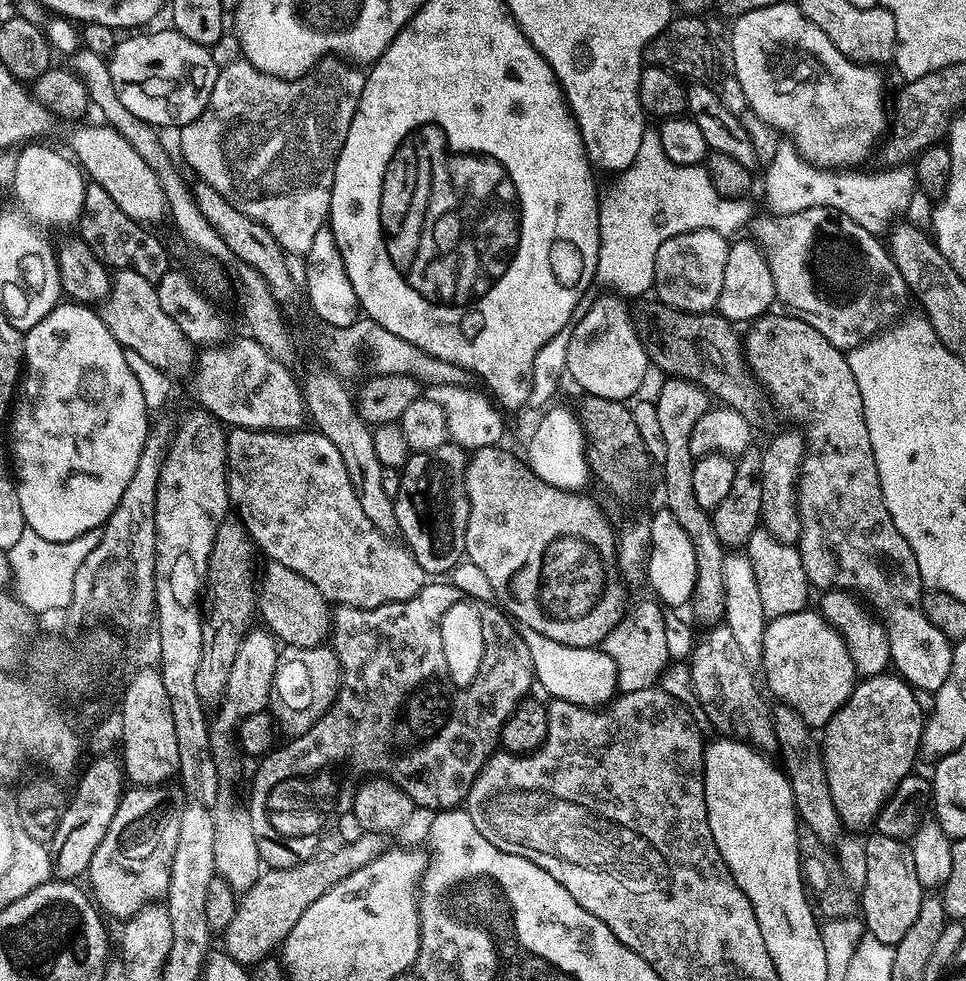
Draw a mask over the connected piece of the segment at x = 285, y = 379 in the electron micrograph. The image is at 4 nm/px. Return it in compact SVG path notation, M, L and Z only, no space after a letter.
M251 338L234 340L225 346L205 347L199 353L198 365L194 370L196 400L200 403L197 405L208 415L216 417L221 425L232 428L254 428L283 434L292 434L303 429L304 420L306 424L306 409L301 381L292 377L292 372L283 364L283 359L267 352L258 341Z

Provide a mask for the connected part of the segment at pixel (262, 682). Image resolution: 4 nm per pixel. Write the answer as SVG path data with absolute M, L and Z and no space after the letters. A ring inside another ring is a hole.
M256 627L241 636L238 654L234 654L234 666L230 666L230 678L218 704L220 709L217 710L216 716L214 712L214 732L217 737L226 735L231 728L233 731L238 722L245 720L250 714L258 714L269 707L273 690L272 679L280 648L271 632L263 627Z

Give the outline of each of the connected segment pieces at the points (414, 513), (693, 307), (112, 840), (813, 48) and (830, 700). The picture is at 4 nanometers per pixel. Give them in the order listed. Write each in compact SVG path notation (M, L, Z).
M451 442L433 452L412 452L400 472L400 489L394 498L396 526L403 543L426 574L451 573L465 559L466 526L470 498L466 490L469 453Z
M709 228L690 230L662 242L658 258L654 258L654 296L659 303L677 308L683 312L711 312L716 308L718 294L722 294L722 277L726 271L726 254L729 237L718 234Z
M172 786L129 787L120 797L120 805L114 814L114 822L110 822L110 830L106 830L106 838L102 838L98 850L94 850L94 858L90 858L86 880L92 883L91 895L97 901L100 899L104 903L103 911L117 916L117 921L130 919L142 906L159 901L168 891L174 846L178 846L178 822L182 822L181 789L168 787Z
M777 2L774 6L750 10L746 14L735 17L731 24L733 68L731 71L736 77L738 86L742 86L742 94L746 94L746 102L752 112L758 114L758 118L762 118L762 122L766 122L775 128L777 133L792 139L801 155L820 168L844 170L849 166L859 165L856 163L867 156L868 151L871 150L872 146L874 148L877 145L886 130L886 100L884 104L884 84L880 81L879 74L876 73L879 71L875 67L856 64L852 60L846 59L838 50L838 46L834 46L834 42L830 42L830 38L826 38L826 34L822 34L822 30L818 30L818 26L814 26L814 22L810 22L810 18L806 18L806 14L802 14L800 5L796 2L792 2L792 4Z
M805 610L798 614L786 614L786 618L769 620L764 631L764 641L758 648L759 651L764 651L764 674L773 694L779 697L778 700L783 705L797 711L813 730L823 729L857 686L854 658L850 656L842 634L819 611Z

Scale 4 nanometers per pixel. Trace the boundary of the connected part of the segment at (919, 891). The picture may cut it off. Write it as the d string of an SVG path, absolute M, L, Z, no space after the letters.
M872 834L864 840L866 846L866 882L858 892L858 908L867 935L878 938L878 942L886 942L895 946L902 942L906 930L918 918L918 906L922 906L926 890L918 882L918 874L914 870L912 849L905 841L886 838Z

